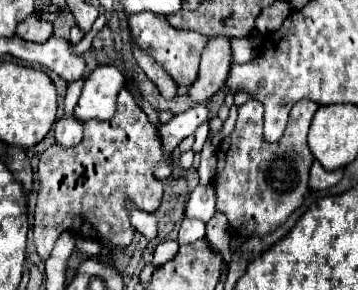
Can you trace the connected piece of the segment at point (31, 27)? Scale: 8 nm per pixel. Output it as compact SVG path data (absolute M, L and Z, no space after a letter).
M30 16L24 18L18 26L16 26L16 34L22 40L30 40L30 42L46 42L52 34L52 24L46 20L40 20L38 16Z

